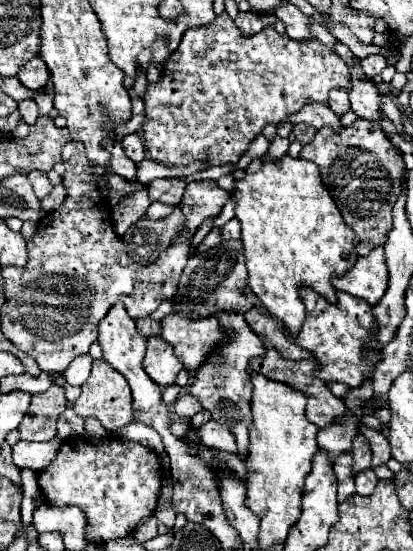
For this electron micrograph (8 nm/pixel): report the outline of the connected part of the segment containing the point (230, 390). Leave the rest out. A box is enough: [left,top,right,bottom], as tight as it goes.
[188,312,266,458]

